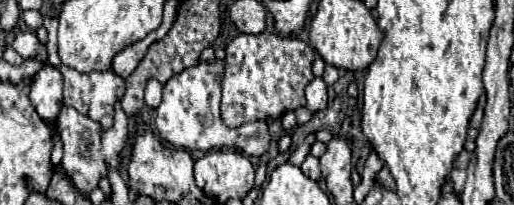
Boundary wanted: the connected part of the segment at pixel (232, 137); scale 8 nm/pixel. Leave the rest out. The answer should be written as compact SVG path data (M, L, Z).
M213 58L209 62L199 62L197 66L187 68L185 72L173 76L163 86L163 102L159 104L155 118L157 130L161 138L165 138L177 148L211 150L211 148L231 146L245 152L247 156L261 156L267 152L271 142L267 120L255 120L239 128L229 128L221 122L219 96L221 96L223 72L225 72L225 62Z

